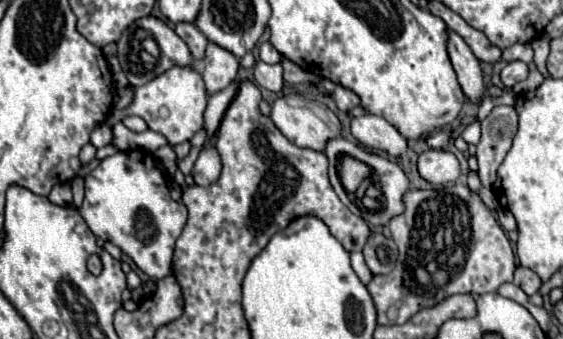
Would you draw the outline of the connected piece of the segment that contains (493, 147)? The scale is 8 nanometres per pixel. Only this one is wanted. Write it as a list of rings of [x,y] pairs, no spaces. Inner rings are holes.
[[[497,106],[481,122],[481,142],[477,144],[479,178],[483,186],[495,182],[495,172],[511,148],[517,132],[517,112],[513,106]]]

